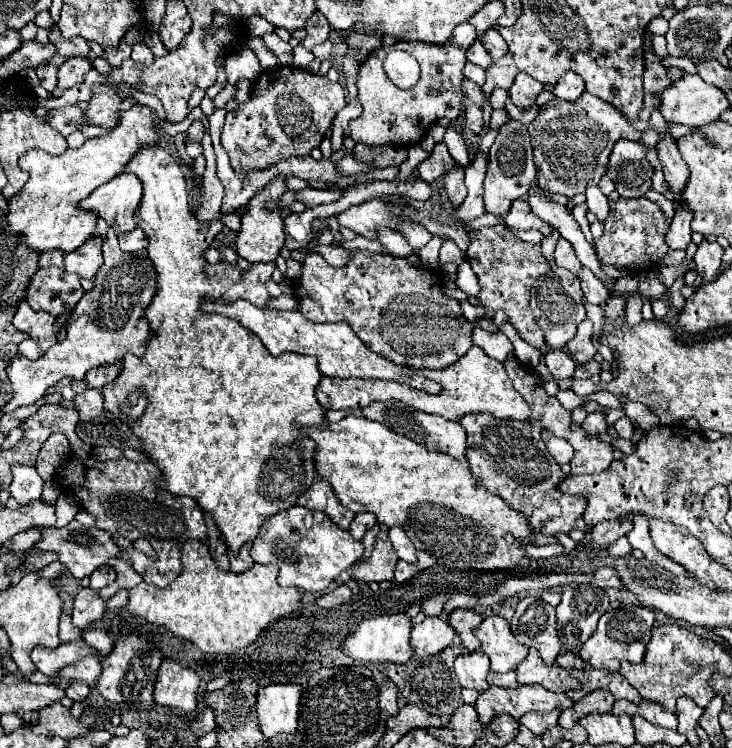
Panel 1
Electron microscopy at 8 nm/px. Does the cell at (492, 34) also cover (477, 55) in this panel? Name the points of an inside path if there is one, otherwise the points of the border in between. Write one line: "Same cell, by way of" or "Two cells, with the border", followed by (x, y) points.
Two cells, with the border (479, 39), (480, 42), (482, 42), (482, 44), (484, 45), (484, 48), (488, 51), (488, 54), (490, 54), (491, 59), (493, 59), (493, 61)

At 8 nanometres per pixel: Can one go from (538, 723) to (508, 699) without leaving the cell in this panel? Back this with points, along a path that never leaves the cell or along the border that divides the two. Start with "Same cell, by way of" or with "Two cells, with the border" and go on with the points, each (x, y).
Two cells, with the border (518, 721), (522, 716), (524, 716), (524, 714), (527, 714), (528, 712), (546, 713), (551, 712), (556, 708), (558, 708), (558, 710), (561, 711)

